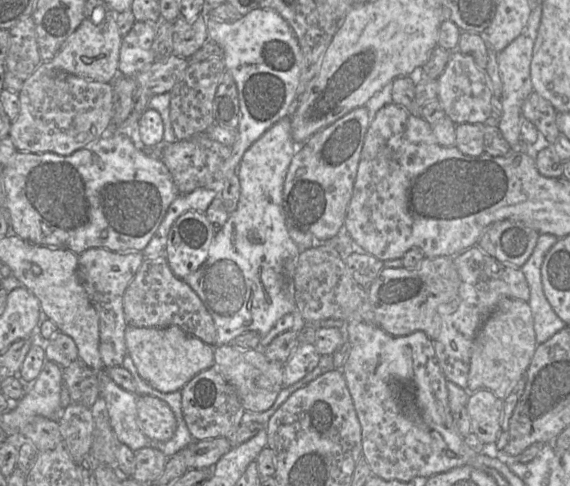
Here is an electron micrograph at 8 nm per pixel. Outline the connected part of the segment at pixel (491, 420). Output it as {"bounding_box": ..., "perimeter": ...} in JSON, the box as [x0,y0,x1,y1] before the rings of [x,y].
{"bounding_box":[466,390,503,445],"perimeter":[[[478,390],[468,394],[466,409],[470,417],[471,432],[484,445],[495,443],[500,434],[503,400],[490,391]]]}

